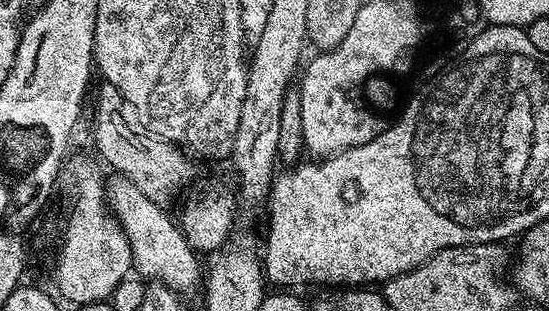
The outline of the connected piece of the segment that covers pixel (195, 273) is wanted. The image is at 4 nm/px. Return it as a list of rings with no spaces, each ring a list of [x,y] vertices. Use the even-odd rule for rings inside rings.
[[[115,174],[113,178],[105,184],[106,205],[126,232],[134,258],[133,270],[143,280],[163,283],[179,293],[192,290],[197,283],[199,286],[204,279],[204,267],[198,264],[199,256],[188,245],[181,226],[175,220],[173,223],[159,204],[148,201],[125,175]]]

